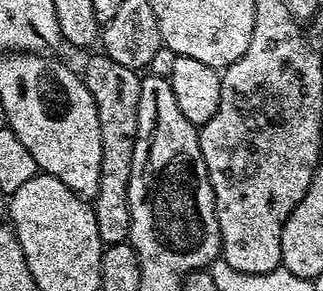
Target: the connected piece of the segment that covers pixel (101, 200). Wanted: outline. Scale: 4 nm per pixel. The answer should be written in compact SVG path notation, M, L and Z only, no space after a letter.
M106 55L89 58L87 66L81 69L81 76L93 95L93 103L97 103L97 119L101 123L101 183L93 198L97 231L104 246L122 245L131 235L129 179L137 143L141 77L136 70L114 62Z

